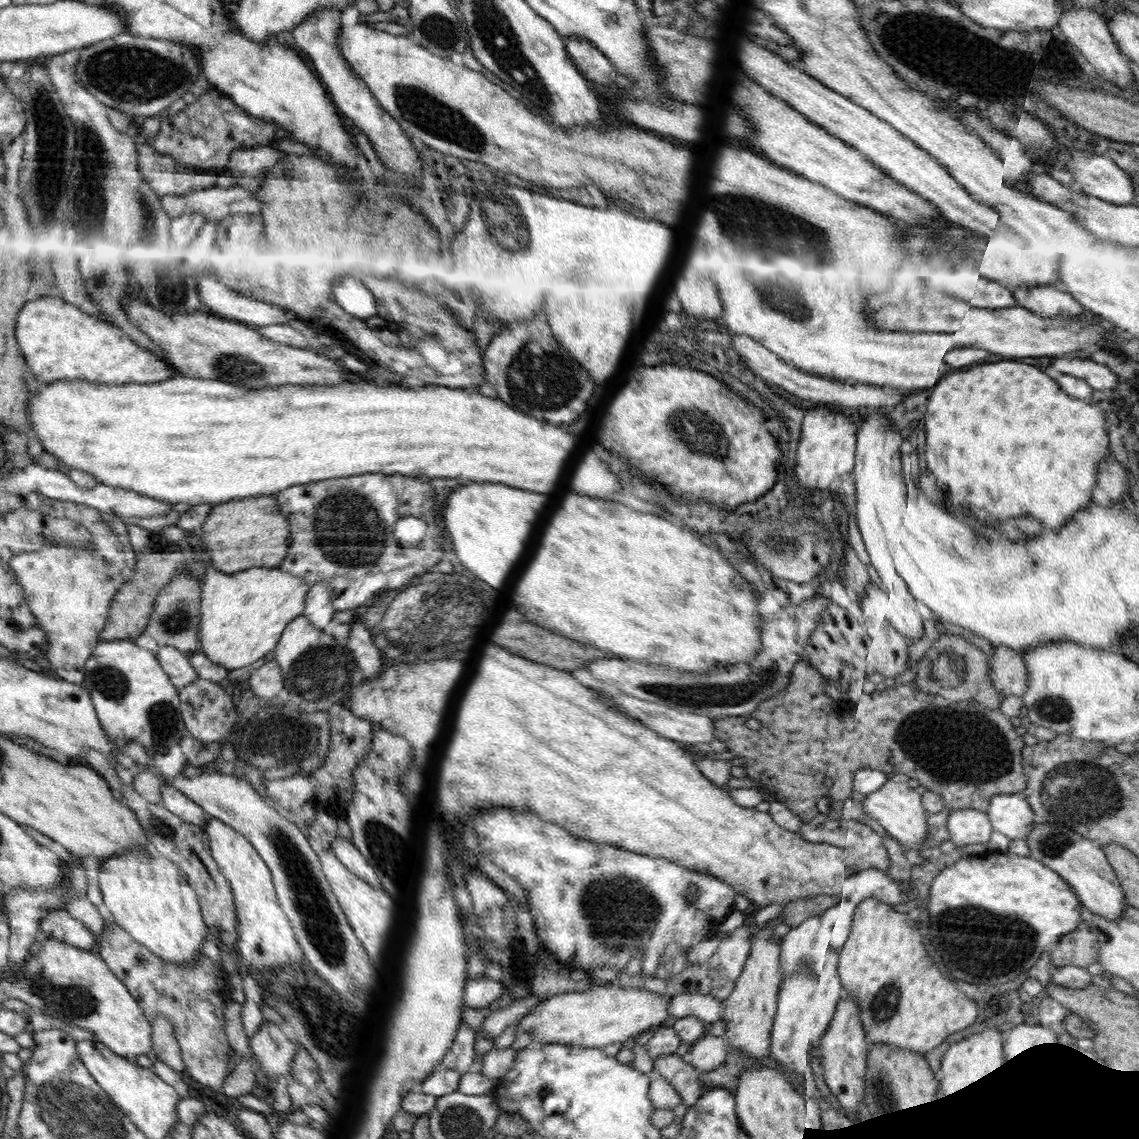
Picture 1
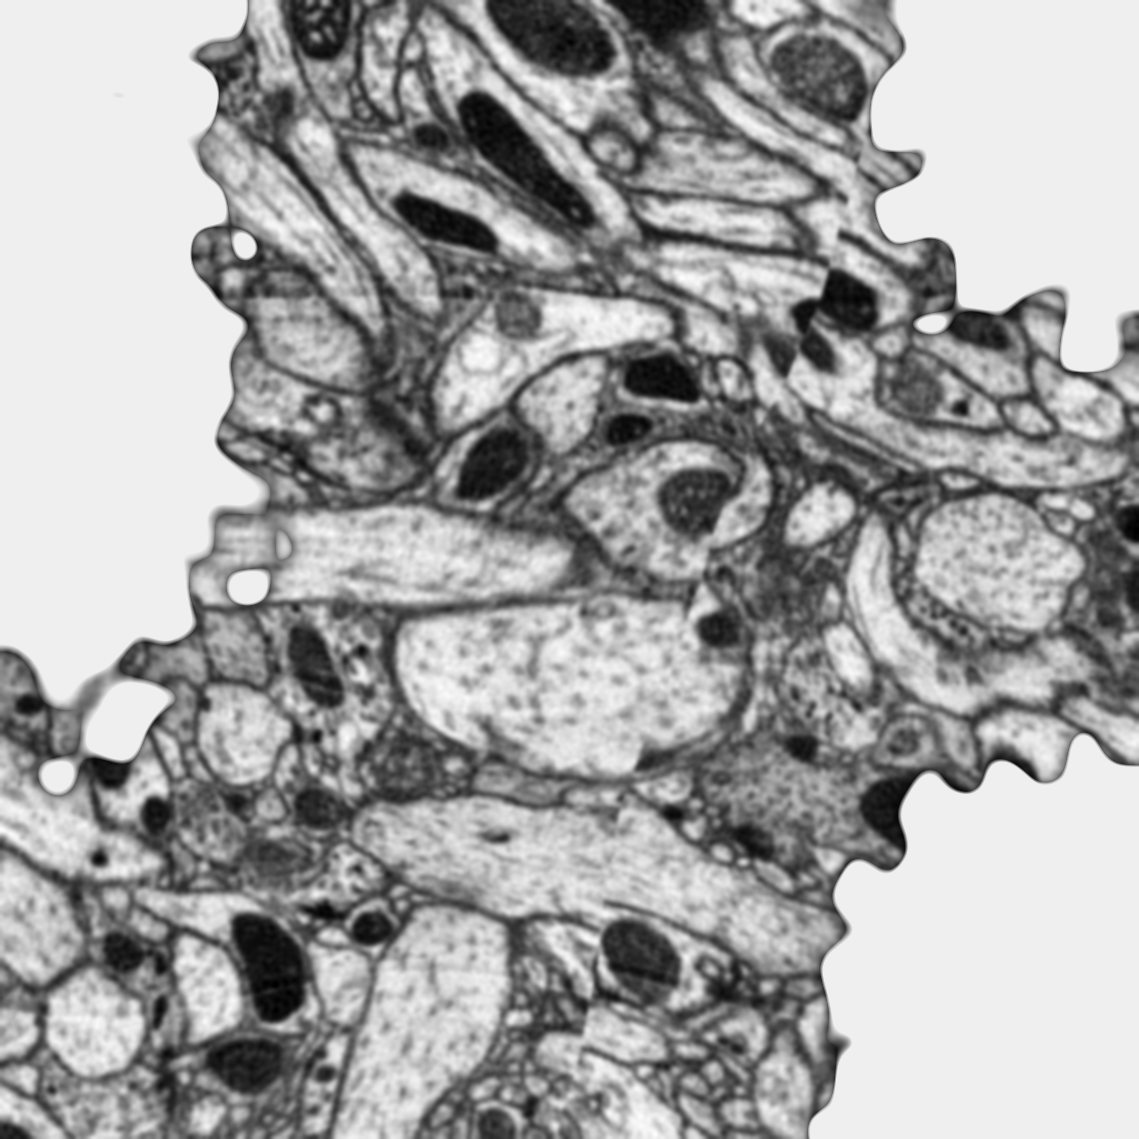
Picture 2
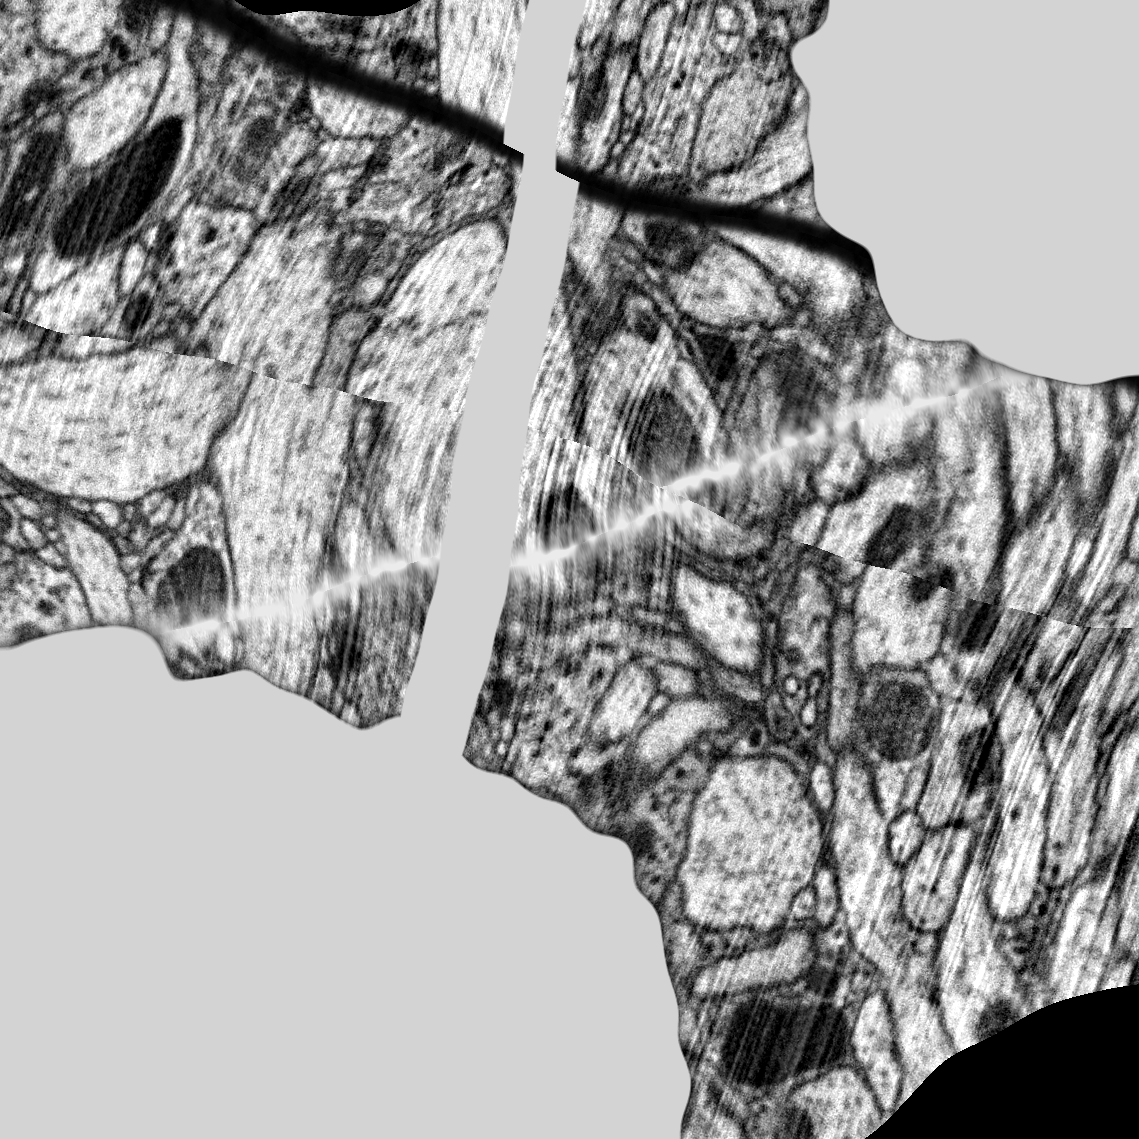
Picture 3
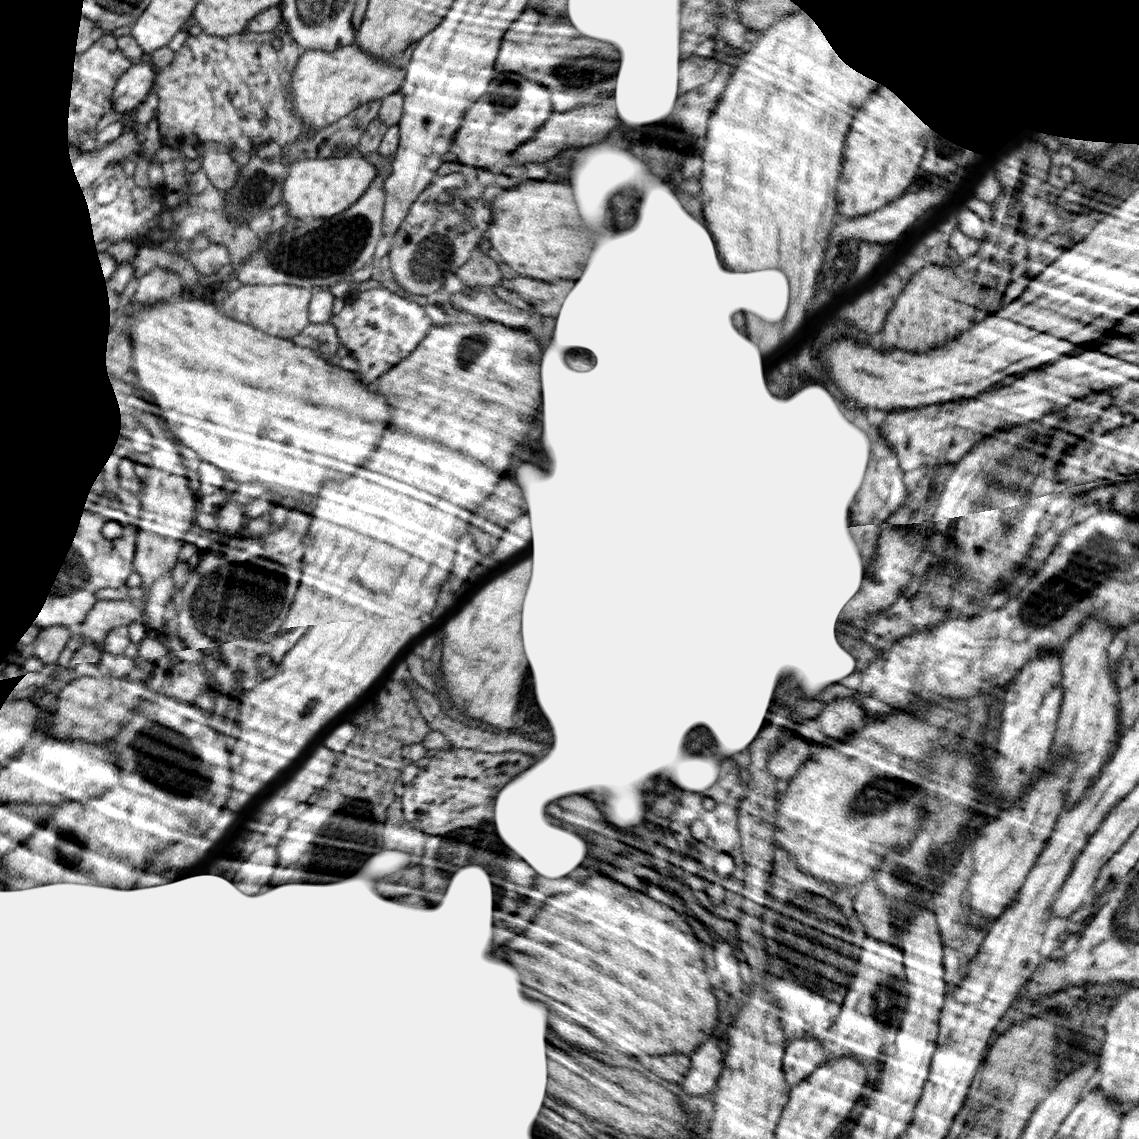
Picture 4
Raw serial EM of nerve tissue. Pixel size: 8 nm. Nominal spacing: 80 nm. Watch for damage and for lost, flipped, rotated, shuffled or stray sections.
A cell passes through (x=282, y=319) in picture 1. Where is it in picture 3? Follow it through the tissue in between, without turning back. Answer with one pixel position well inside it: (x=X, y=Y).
(x=651, y=41)

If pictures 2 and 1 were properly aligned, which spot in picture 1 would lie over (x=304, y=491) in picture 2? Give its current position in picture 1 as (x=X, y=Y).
(x=348, y=376)

